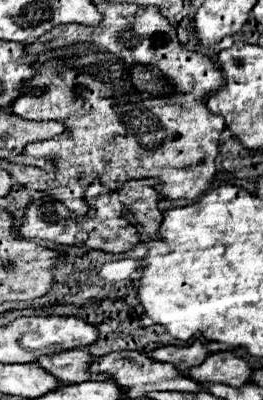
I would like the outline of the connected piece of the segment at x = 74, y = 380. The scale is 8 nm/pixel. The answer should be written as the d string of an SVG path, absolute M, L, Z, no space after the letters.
M65 350L51 356L39 356L35 360L45 372L55 376L61 384L79 384L87 380L111 380L107 374L91 374L91 356L87 350Z

